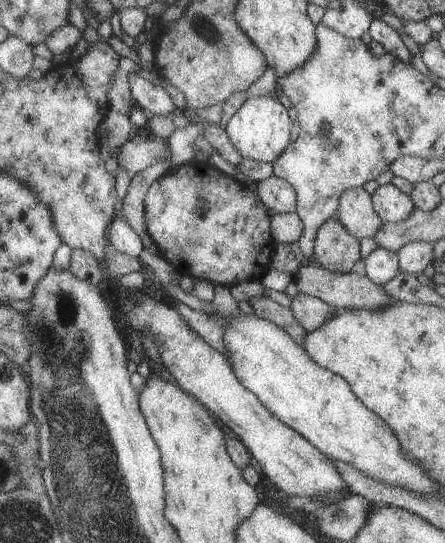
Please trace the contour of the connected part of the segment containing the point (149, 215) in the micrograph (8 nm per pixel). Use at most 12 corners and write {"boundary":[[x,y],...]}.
{"boundary":[[212,164],[146,194],[151,236],[180,275],[262,280],[272,212]]}

